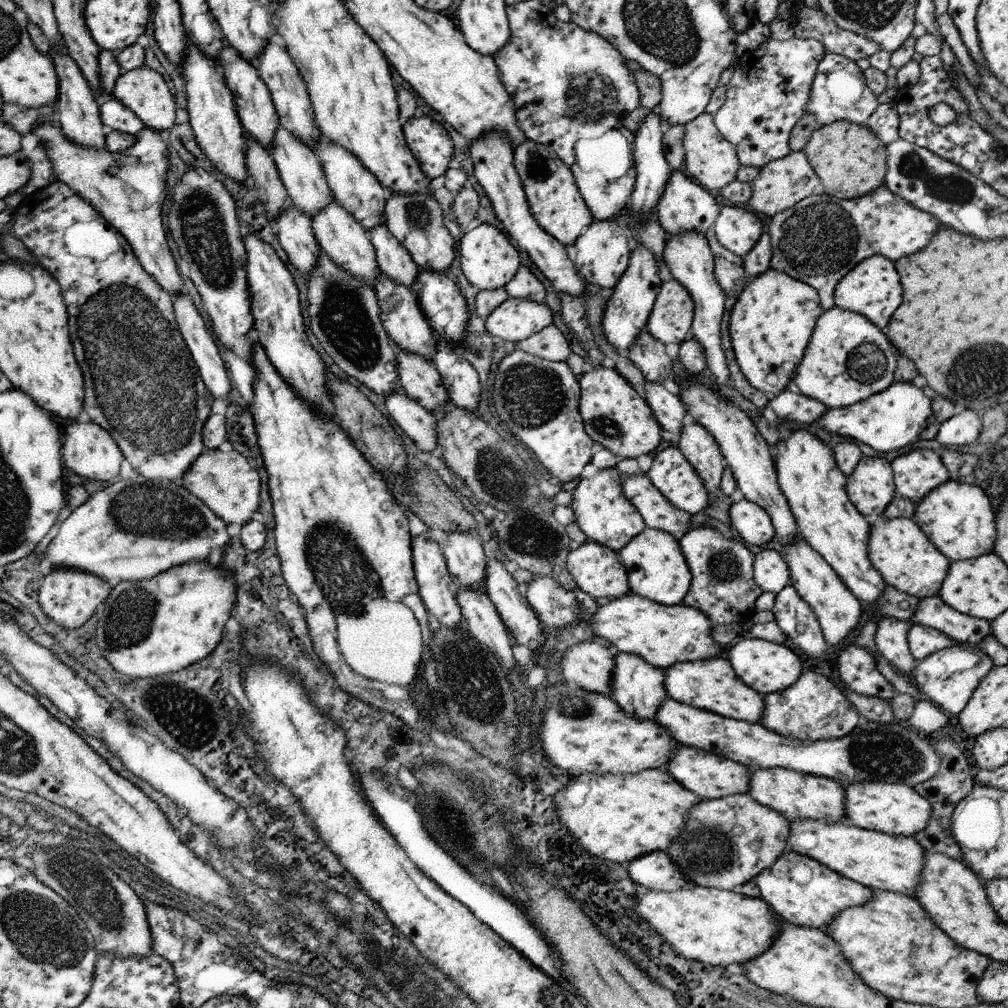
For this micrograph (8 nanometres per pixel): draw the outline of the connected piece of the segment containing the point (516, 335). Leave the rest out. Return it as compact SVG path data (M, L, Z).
M510 296L485 318L485 327L498 343L509 340L517 344L549 324L552 324L552 310L545 302Z

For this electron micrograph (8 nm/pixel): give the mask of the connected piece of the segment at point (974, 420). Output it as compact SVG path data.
M966 409L941 423L935 439L944 446L964 446L979 438L982 427L979 414Z

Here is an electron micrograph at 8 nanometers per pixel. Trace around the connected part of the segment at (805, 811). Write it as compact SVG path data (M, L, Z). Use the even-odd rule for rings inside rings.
M782 767L750 769L750 772L748 794L756 802L784 815L790 822L812 819L837 823L845 816L845 788L837 780L802 774Z

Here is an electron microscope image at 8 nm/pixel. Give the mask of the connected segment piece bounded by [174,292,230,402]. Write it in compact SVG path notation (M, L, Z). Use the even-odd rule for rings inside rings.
M187 292L174 296L174 309L179 331L195 359L204 384L216 399L225 402L226 395L230 392L230 378L220 358L216 340L206 330L204 320L196 312L196 306L188 298Z

